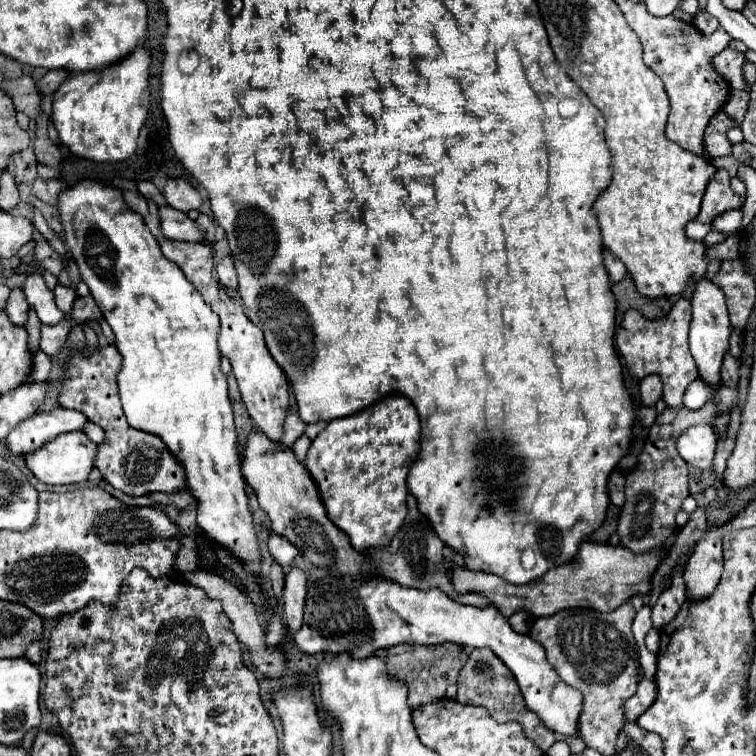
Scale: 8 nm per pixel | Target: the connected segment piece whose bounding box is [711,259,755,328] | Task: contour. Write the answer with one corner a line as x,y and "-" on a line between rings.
740,259
726,260
725,266
720,266
718,274
711,278
715,286
719,286
725,296
727,296
727,306
729,306
729,318
735,328
743,328
747,324
747,318
751,314
751,308
755,304
755,280
751,274
747,274
743,262

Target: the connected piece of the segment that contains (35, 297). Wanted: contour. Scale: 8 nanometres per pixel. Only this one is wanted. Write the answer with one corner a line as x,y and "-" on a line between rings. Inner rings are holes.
31,274
23,286
23,294
25,294
25,300
29,302
29,308
37,312
37,316
43,324
61,322
63,312
57,308
55,300
53,300
53,292
45,286
43,278
35,278
35,276
37,274

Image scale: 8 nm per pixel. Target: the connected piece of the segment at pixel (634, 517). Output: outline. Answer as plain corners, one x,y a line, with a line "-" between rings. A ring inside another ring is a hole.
723,386
719,390
719,402
707,402
699,410
687,410
687,408
665,408
657,420
653,422
649,430
647,444
643,452
639,454
639,466
627,474
625,482
625,496
627,502
621,508
621,520
617,526
617,534
621,536
621,546
641,554
647,552
659,544
665,544
677,530
675,526
675,514
681,510
683,500
689,496
687,490
687,466
679,458
675,450
675,442
679,434
693,426
693,424
709,424
711,418
719,410
731,410
733,400
737,398
739,390
737,388
727,388

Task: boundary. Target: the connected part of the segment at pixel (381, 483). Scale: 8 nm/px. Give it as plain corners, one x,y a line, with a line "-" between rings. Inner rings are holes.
387,396
353,416
345,416
329,422
327,428
313,440
307,452
305,466
319,488
319,496
327,510
329,520
349,536
351,546
355,550
363,552
369,548
387,546
397,534
399,526
403,524
407,514
405,482
407,482
407,472
417,458
419,432
421,428
419,428
419,416
415,406
403,396

